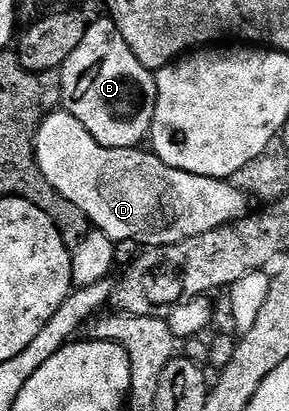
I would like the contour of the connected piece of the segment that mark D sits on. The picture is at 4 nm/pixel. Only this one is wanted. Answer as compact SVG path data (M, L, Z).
M54 109L42 118L33 136L33 158L35 166L58 193L77 208L86 220L94 224L96 230L108 235L114 241L125 243L145 243L146 248L162 247L207 233L211 229L243 219L247 214L247 195L223 179L208 179L179 169L163 165L152 150L141 151L137 147L104 147L71 117L64 109Z

